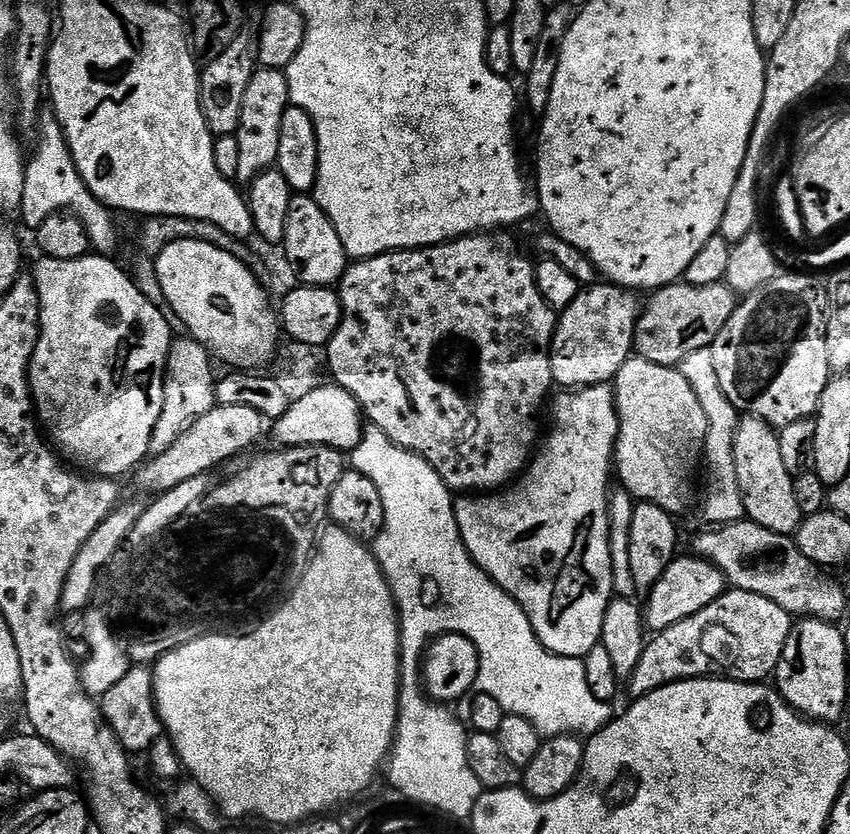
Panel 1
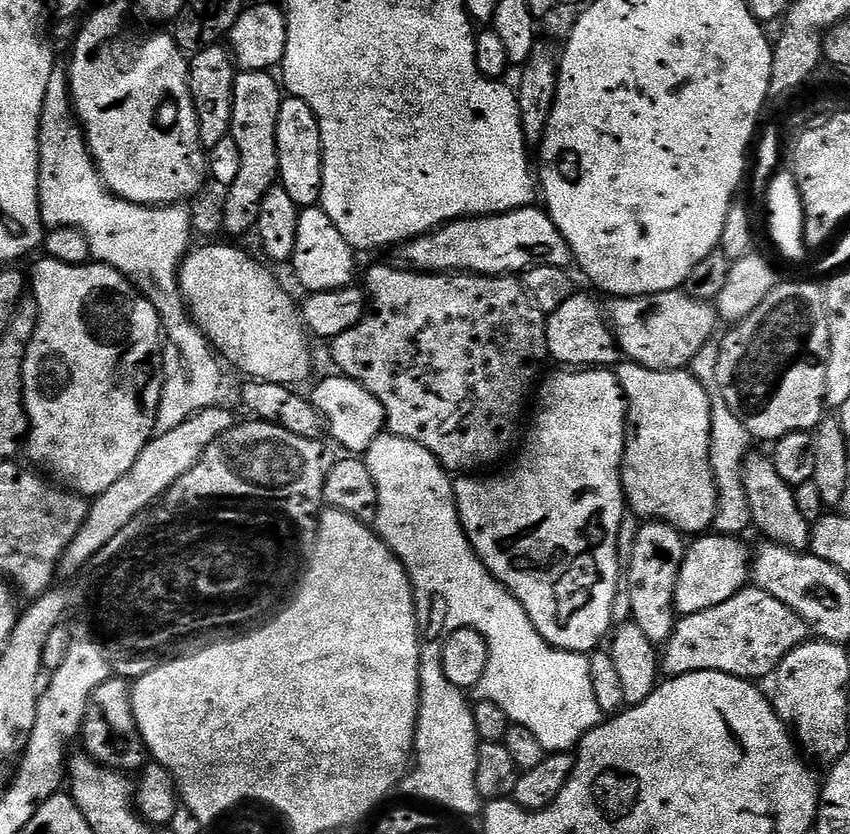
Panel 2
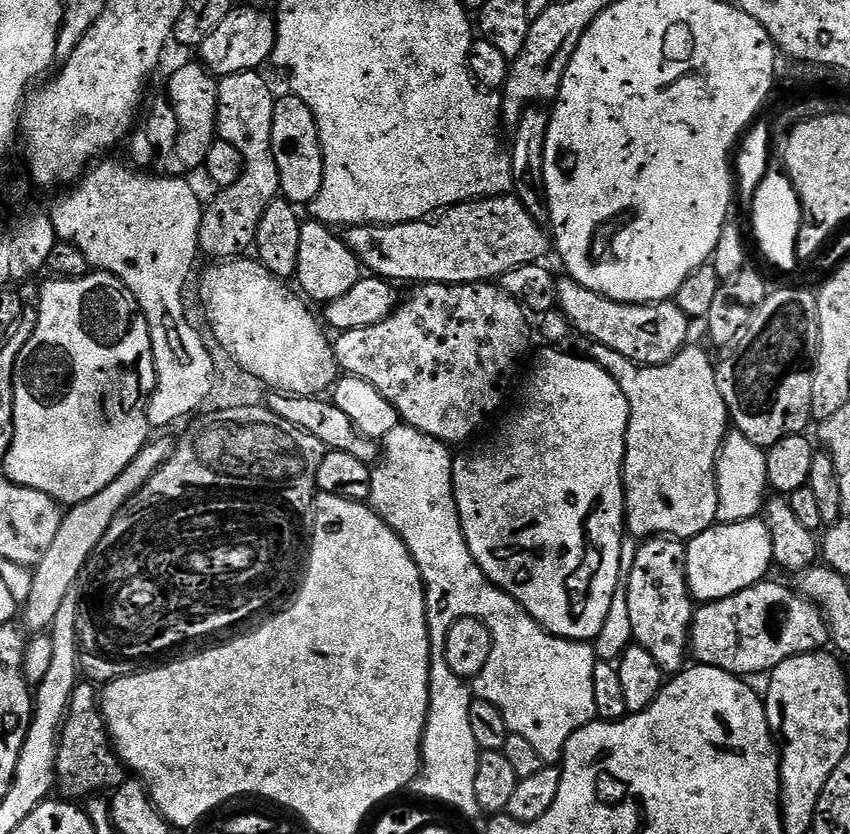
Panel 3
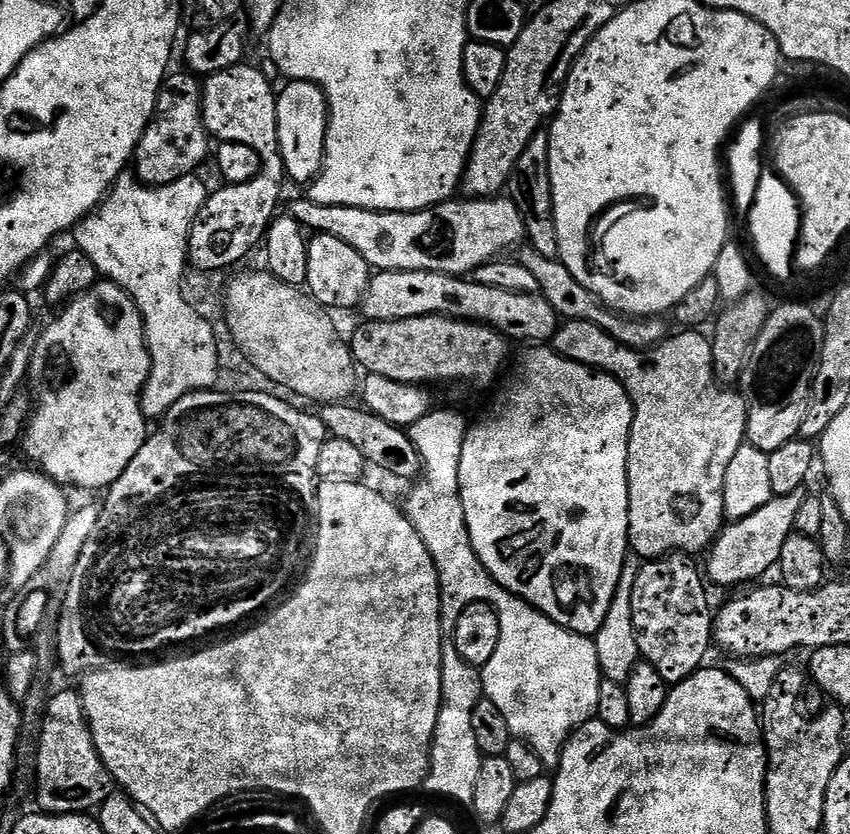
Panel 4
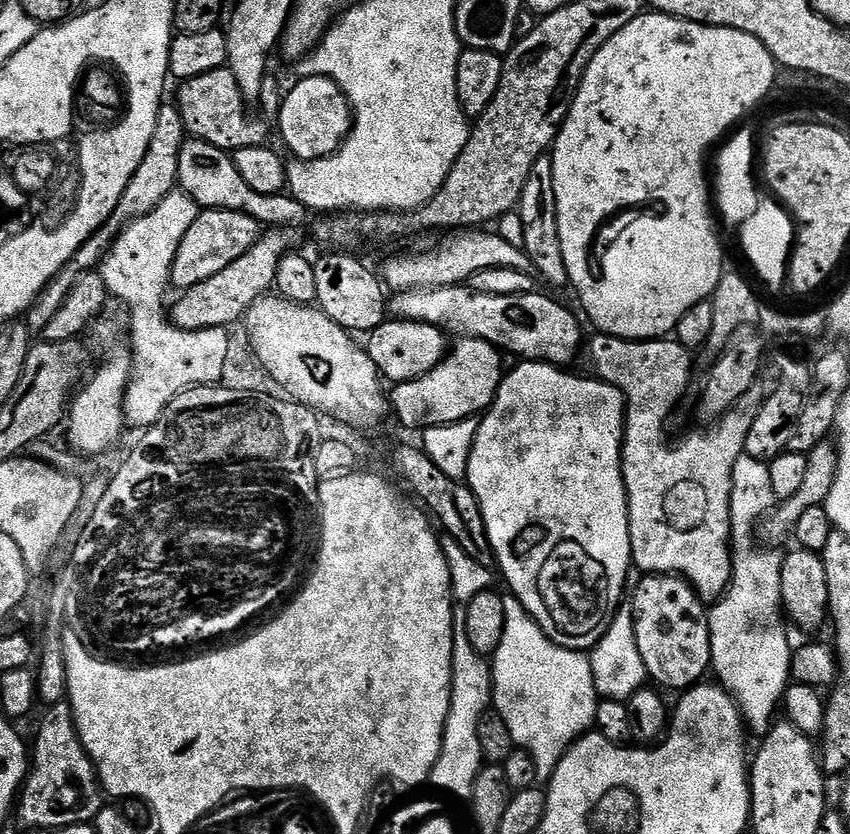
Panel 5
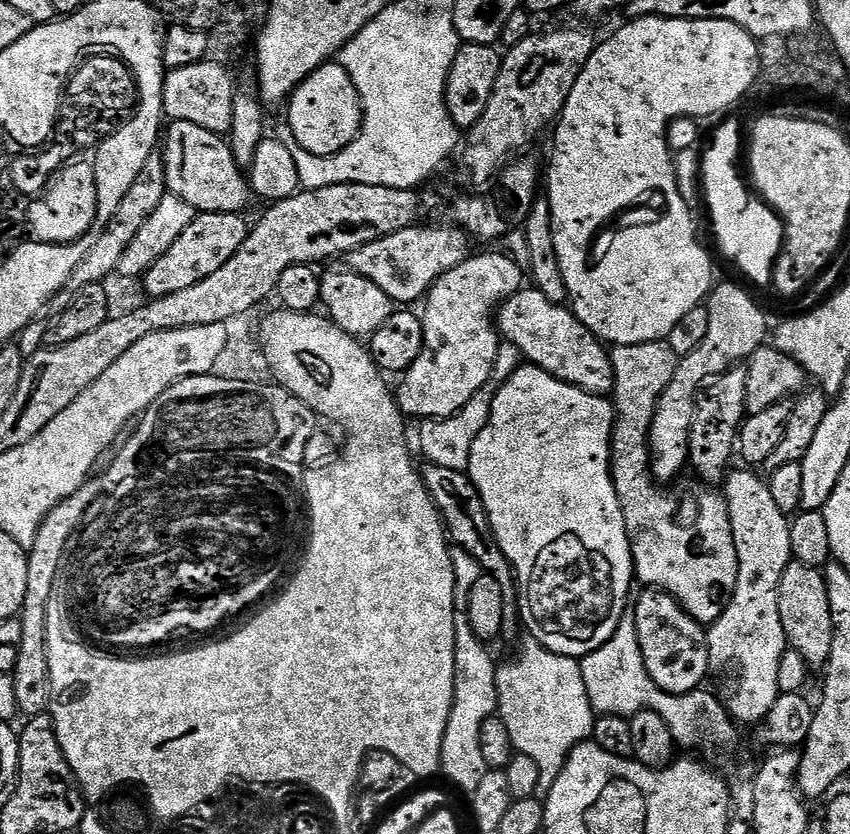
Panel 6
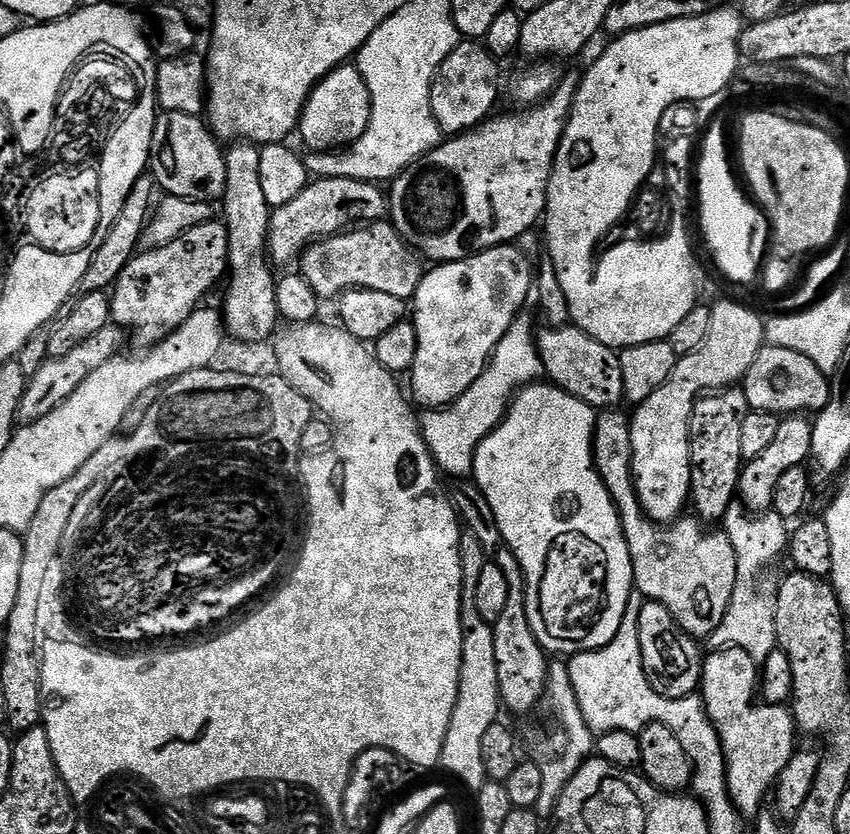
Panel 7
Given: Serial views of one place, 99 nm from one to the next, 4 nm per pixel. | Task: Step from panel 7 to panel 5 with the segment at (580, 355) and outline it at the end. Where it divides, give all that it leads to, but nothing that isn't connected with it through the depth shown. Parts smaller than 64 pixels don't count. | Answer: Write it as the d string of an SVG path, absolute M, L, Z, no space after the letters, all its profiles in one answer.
M450 284L443 285L441 288L411 288L410 290L406 290L405 292L397 292L395 295L391 297L387 301L386 304L387 311L391 313L393 317L397 320L417 320L418 322L422 322L423 324L435 324L437 326L441 326L443 329L449 330L458 330L460 334L467 334L469 337L472 337L476 340L485 340L486 342L490 342L495 346L495 348L499 348L501 353L508 354L508 352L513 352L514 355L520 356L516 358L523 358L524 360L542 360L545 364L555 364L557 366L568 366L572 359L576 356L576 351L581 351L582 348L582 340L580 344L580 324L576 321L576 316L571 312L568 308L563 308L562 305L559 304L556 300L551 300L548 296L543 296L539 290L533 290L531 292L515 292L514 294L510 294L509 296L503 296L502 294L490 294L489 292L478 292L473 291L471 287L465 286L464 284Z

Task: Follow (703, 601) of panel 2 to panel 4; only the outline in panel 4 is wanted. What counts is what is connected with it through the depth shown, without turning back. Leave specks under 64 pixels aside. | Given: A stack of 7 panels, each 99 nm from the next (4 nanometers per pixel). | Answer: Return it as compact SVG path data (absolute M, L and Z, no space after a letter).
M803 491L795 492L794 494L786 494L785 496L772 496L766 502L766 506L762 506L758 510L754 510L754 514L750 514L746 518L742 518L741 520L733 520L731 523L727 525L721 531L720 535L717 536L716 541L713 542L711 548L707 549L706 557L708 556L708 572L706 568L706 576L709 581L712 580L716 584L721 584L724 588L732 588L735 584L748 584L751 585L753 582L751 580L756 580L759 576L764 576L767 574L768 571L775 569L780 562L780 555L782 554L782 546L786 546L786 538L790 538L794 535L794 529L796 527L796 519L798 518L798 506L802 506L802 502L804 501L805 493Z

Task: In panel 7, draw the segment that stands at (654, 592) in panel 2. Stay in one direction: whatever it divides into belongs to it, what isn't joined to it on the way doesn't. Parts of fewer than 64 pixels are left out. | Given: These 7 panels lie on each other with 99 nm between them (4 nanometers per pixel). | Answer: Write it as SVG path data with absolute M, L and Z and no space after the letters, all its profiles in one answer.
M649 600L642 606L642 614L638 614L638 638L642 646L642 666L646 670L646 678L658 694L666 698L682 698L693 695L700 686L700 670L702 667L702 651L697 637L686 634L678 622L674 622L674 614L666 610L658 602Z

